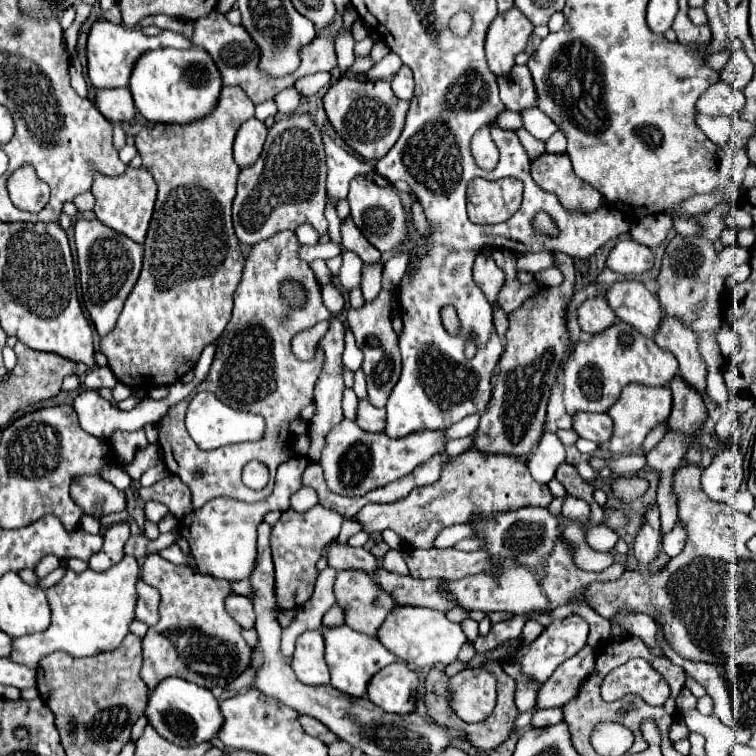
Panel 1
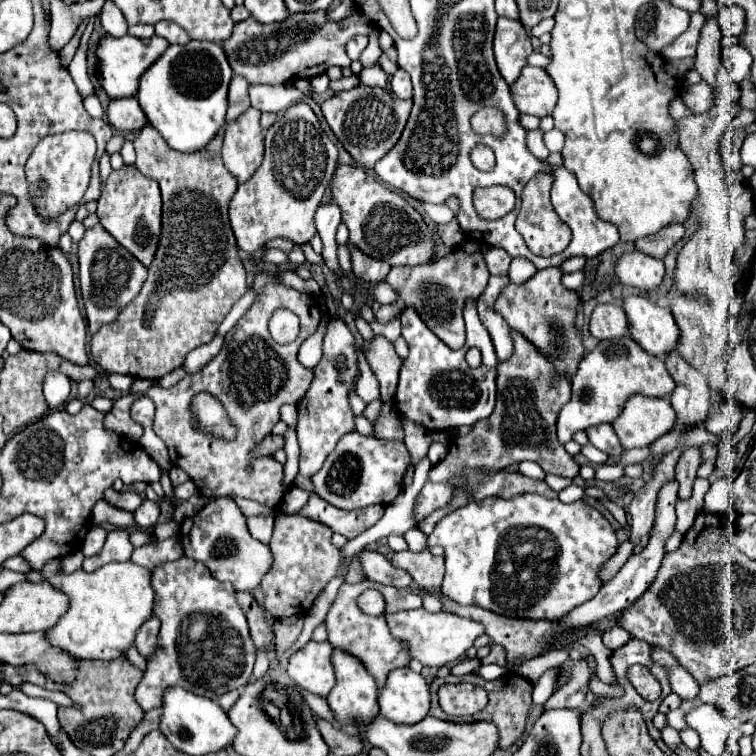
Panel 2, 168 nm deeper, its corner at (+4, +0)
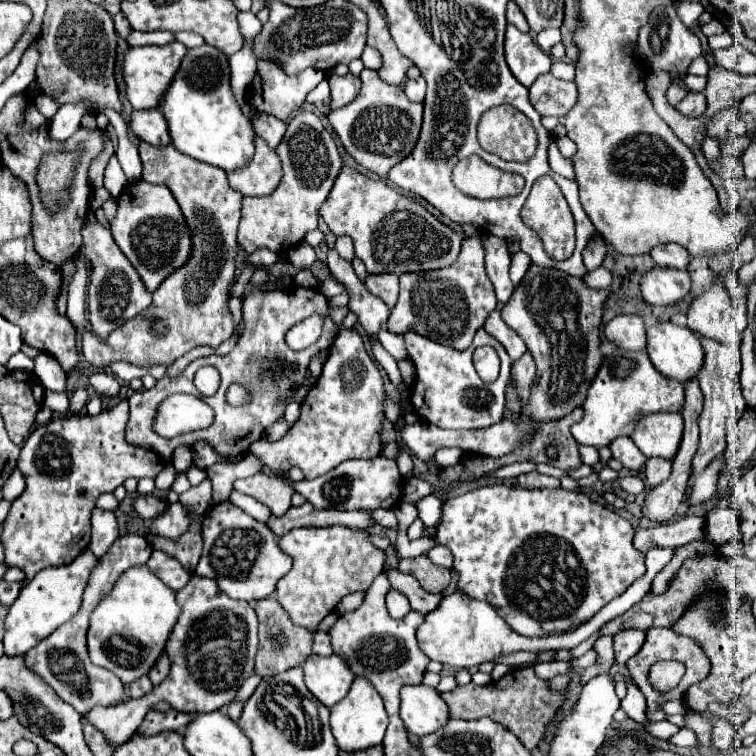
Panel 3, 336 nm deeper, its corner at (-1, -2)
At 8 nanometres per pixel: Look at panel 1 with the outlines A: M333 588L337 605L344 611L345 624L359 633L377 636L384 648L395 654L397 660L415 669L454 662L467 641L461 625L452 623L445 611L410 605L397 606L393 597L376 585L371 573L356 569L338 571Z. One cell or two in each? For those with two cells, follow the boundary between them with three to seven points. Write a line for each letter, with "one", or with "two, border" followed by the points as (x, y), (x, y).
A: two, border (396, 606), (381, 622), (376, 631), (377, 635)

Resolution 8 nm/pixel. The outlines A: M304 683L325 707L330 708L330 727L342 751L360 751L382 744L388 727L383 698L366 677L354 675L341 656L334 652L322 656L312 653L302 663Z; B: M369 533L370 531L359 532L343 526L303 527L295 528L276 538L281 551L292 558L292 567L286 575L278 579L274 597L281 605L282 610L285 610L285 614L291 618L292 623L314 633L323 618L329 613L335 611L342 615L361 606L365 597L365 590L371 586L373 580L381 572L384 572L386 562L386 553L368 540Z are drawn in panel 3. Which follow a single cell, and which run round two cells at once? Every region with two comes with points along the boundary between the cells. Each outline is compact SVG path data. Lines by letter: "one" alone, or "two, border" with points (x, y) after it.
A: two, border (356, 676), (352, 680), (348, 691), (330, 708)
B: two, border (364, 591), (355, 590), (351, 593), (349, 592), (336, 604), (335, 610)

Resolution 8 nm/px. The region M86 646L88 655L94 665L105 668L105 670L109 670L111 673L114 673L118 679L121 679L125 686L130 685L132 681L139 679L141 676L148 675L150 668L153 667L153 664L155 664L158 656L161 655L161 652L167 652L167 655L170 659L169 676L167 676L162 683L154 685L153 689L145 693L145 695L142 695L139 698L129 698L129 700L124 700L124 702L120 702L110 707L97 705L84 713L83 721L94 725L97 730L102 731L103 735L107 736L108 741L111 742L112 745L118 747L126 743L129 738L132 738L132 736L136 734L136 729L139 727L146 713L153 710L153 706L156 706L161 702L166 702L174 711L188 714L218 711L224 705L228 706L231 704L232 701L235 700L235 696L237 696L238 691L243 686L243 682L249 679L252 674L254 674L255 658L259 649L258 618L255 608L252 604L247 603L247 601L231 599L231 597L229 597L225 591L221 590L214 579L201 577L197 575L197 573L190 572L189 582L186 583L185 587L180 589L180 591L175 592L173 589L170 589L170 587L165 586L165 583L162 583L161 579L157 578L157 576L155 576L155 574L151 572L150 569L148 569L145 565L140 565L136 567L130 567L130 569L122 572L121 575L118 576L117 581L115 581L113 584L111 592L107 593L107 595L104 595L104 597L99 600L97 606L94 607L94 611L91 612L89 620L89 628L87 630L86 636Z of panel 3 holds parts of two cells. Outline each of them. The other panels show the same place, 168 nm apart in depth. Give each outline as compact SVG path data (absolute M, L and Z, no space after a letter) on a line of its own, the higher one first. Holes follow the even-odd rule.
M145 565L130 567L118 576L111 592L104 595L91 612L86 636L91 661L114 673L125 686L148 675L158 656L164 652L180 611L173 589L165 586Z
M190 572L189 582L176 592L177 604L181 609L176 624L172 627L164 652L170 659L169 676L162 683L153 686L151 691L139 698L129 698L110 707L97 705L83 715L83 721L91 723L97 730L107 736L112 745L118 747L136 734L136 729L146 713L153 706L166 702L172 710L180 713L194 714L197 712L218 711L235 700L243 682L254 674L255 658L258 653L258 618L255 608L247 601L231 599L217 585L214 579L201 577Z

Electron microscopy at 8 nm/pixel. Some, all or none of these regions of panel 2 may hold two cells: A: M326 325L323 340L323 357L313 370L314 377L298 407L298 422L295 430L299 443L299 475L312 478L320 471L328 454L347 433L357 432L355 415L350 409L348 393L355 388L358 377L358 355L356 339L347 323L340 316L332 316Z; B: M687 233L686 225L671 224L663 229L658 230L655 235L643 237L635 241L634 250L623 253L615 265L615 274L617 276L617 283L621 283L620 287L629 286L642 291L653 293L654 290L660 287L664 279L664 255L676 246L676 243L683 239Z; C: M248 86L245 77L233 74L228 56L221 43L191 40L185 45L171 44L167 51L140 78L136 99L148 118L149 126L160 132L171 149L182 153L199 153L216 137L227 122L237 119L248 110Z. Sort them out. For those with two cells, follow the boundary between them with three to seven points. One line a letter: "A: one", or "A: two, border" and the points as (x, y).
A: one
B: two, border (634, 249), (648, 254), (661, 260)
C: two, border (233, 74), (228, 83), (226, 122)

